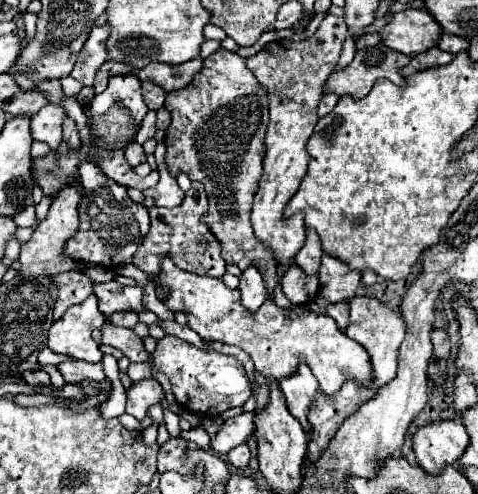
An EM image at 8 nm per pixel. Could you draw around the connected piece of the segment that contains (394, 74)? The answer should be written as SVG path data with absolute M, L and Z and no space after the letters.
M379 43L379 45L375 45L375 47L365 47L365 49L361 49L361 51L355 53L355 59L353 59L345 69L339 69L339 71L333 71L333 73L331 73L331 77L329 77L327 83L323 85L323 91L325 91L325 93L335 93L335 95L339 95L339 97L351 95L353 99L361 99L361 97L365 97L365 95L371 91L373 83L375 83L377 79L381 79L381 77L393 81L395 85L405 85L405 79L399 75L399 69L401 69L403 65L407 65L409 59L411 59L411 57L407 57L407 55L403 55L403 53L397 53L397 51L391 51L391 49L383 47L383 43Z

